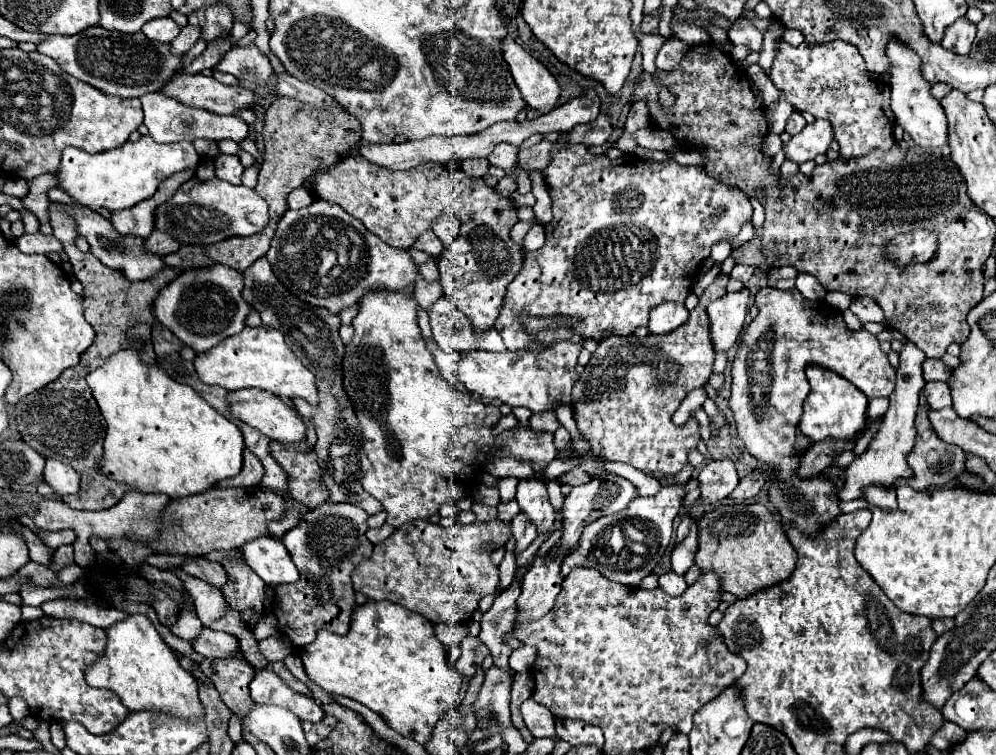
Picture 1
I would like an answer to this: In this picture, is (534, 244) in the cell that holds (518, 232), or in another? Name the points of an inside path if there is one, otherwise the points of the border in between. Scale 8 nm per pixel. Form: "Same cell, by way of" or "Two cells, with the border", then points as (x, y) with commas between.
Two cells, with the border (522, 246), (523, 239), (525, 238), (525, 235), (530, 231), (530, 228), (533, 228), (534, 224), (541, 224)

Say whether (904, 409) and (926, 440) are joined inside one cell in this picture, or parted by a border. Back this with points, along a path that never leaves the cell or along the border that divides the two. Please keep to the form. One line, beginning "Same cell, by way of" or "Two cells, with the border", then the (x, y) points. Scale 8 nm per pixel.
Two cells, with the border (906, 459), (908, 454), (914, 449), (914, 444), (916, 443), (918, 431), (915, 425), (915, 421), (917, 409), (920, 405)

